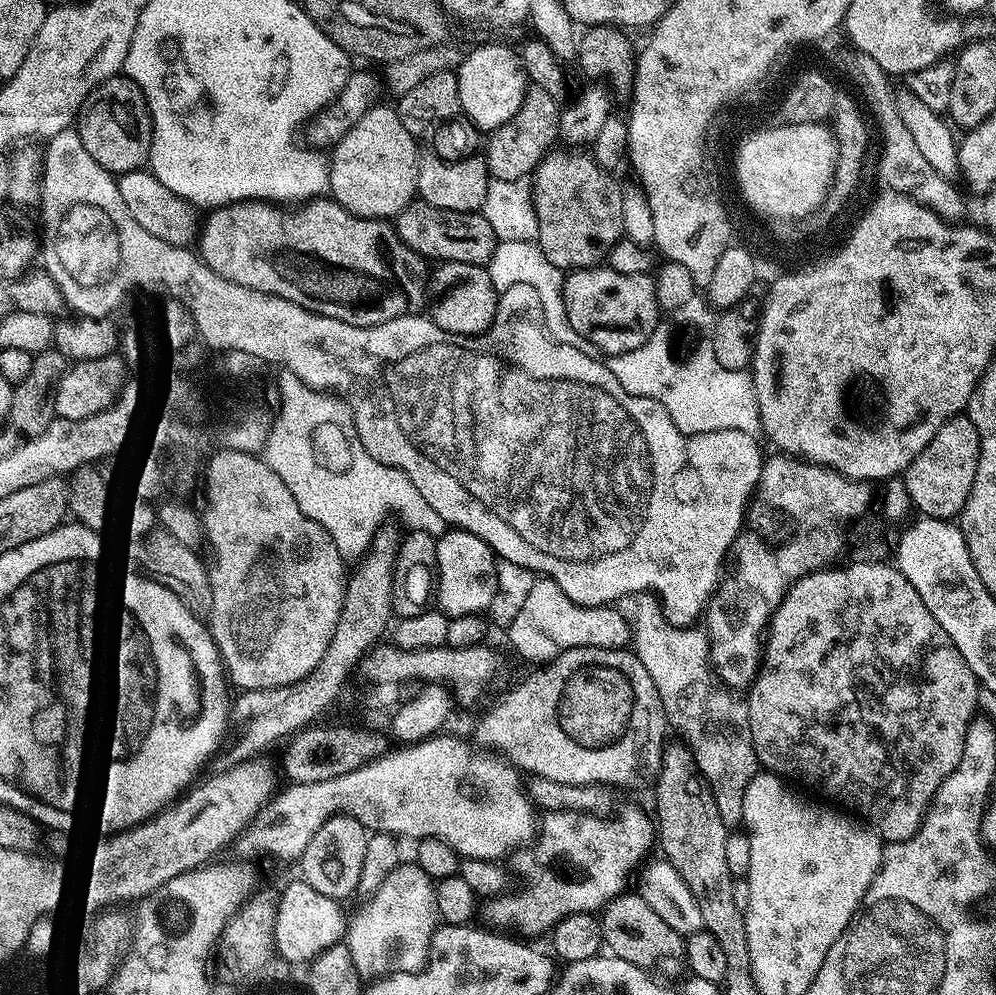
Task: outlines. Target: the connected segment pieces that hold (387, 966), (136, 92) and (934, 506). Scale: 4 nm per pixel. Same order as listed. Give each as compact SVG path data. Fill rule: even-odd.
M404 862L392 871L390 878L386 878L386 882L371 897L367 903L368 910L353 920L351 917L346 928L346 943L361 978L379 978L393 972L418 972L427 964L432 950L432 935L438 927L436 890L437 885L431 876L427 876L415 862Z
M117 74L98 85L88 95L74 121L90 158L107 172L123 174L143 169L152 145L152 115L142 90L128 76Z
M961 414L959 416L952 416L947 420L946 423L941 426L938 431L935 432L934 438L930 440L930 442L925 446L920 454L918 454L915 459L908 464L905 468L902 479L905 484L905 488L908 492L908 496L910 498L911 505L917 510L917 508L921 511L920 514L927 519L937 519L937 520L950 520L954 517L957 517L964 508L966 498L969 497L970 490L973 488L974 482L974 474L977 473L977 462L980 457L980 435L978 434L977 427L974 426L971 419L966 414Z

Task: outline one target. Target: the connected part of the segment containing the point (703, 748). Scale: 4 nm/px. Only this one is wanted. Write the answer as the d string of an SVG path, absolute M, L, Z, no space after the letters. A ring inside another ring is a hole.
M637 593L632 602L636 604L633 651L656 685L669 727L682 732L681 739L691 750L697 771L711 787L723 824L729 830L739 829L744 820L742 805L746 787L760 771L750 734L747 701L716 679L711 666L710 641L703 629L676 628L666 619L655 593Z

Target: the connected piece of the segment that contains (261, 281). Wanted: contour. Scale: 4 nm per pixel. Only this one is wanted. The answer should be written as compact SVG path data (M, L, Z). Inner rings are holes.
M317 198L297 208L300 208L297 212L288 212L292 210L284 206L277 206L272 202L242 200L239 204L226 204L222 208L211 209L205 215L208 217L204 220L204 229L201 227L198 232L198 242L200 240L198 255L206 266L210 266L210 270L214 270L214 274L218 274L230 282L238 282L238 286L246 286L250 290L258 290L271 296L286 298L290 302L302 306L308 312L338 318L342 322L354 326L362 326L363 328L378 326L382 322L390 322L399 316L419 313L425 307L426 281L430 276L429 269L427 267L424 269L424 264L426 265L425 257L419 256L414 250L410 250L410 246L406 246L406 242L402 242L402 238L397 234L395 227L387 219L367 220L364 216L356 216L352 212L346 211L342 205L337 204L335 199L332 198Z

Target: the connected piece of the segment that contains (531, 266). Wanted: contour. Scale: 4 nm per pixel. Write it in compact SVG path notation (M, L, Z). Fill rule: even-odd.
M501 240L497 243L492 259L486 265L490 278L494 282L497 293L506 291L515 284L529 284L538 290L538 298L544 307L545 317L552 316L553 324L550 324L551 331L557 340L562 344L569 344L575 348L584 348L586 341L574 326L566 318L566 306L564 305L564 278L565 273L546 254L542 254L539 244L531 240Z

